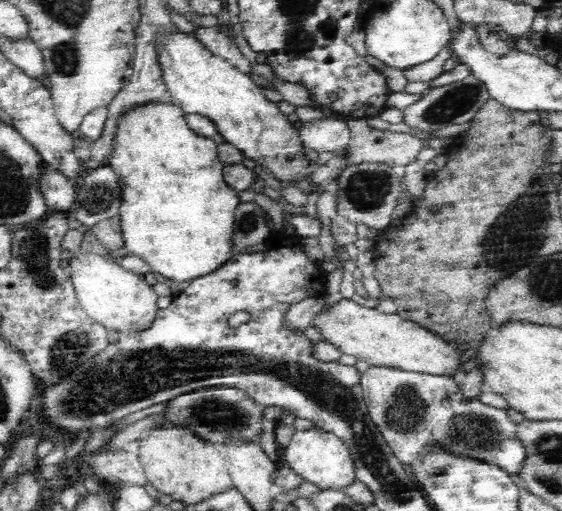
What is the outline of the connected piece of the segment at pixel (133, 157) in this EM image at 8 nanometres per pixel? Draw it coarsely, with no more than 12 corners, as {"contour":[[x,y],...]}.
{"contour":[[179,104],[123,110],[107,165],[129,256],[233,257],[239,192]]}

